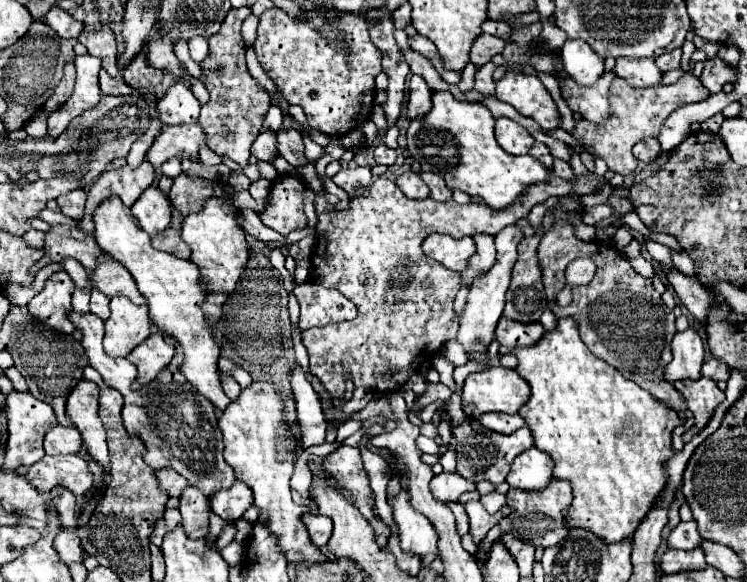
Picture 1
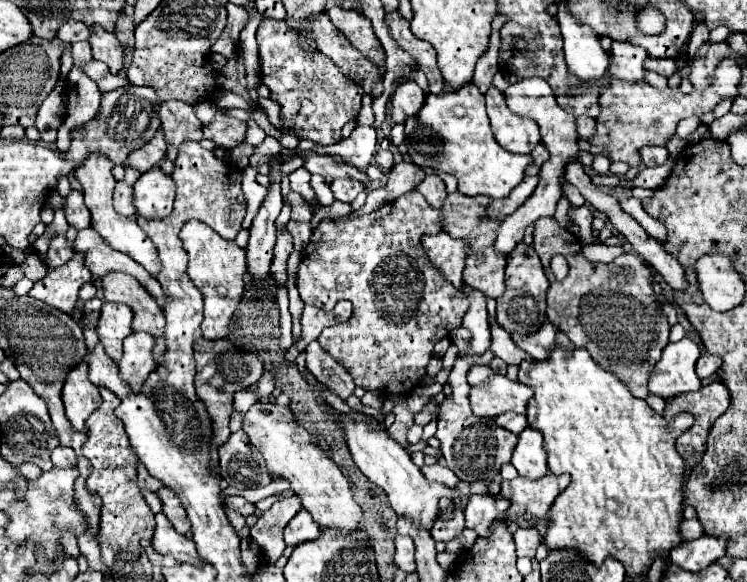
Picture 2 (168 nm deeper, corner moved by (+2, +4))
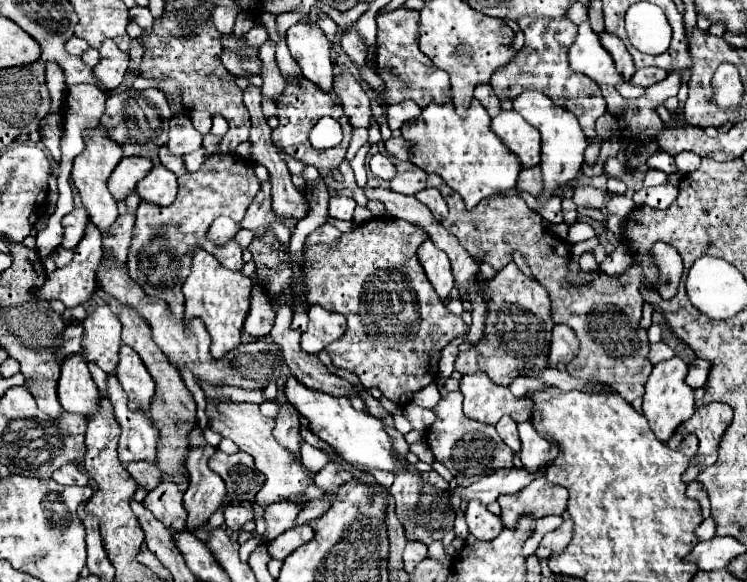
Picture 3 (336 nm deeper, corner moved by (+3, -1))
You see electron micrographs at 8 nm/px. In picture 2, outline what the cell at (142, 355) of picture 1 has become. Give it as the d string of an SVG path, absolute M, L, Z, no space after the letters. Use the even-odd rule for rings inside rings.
M145 332L129 334L123 342L125 354L119 360L119 378L137 394L147 376L157 368L153 362L153 336Z

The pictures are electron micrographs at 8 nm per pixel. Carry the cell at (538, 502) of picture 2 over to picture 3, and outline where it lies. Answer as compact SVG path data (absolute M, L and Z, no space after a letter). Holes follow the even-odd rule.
M538 475L522 491L518 491L514 495L500 495L498 503L502 507L502 515L500 517L502 517L504 525L508 527L508 517L516 519L518 515L526 515L530 519L540 519L540 517L546 517L546 515L562 515L564 509L566 509L566 503L568 503L568 491L564 487L560 487L560 485L548 483L546 475Z

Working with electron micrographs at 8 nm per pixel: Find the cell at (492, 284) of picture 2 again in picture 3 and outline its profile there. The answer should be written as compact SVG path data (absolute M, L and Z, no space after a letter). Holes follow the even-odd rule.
M428 175L428 187L440 189L450 209L442 225L452 235L456 235L460 245L470 253L474 261L488 263L496 271L500 271L512 261L512 251L522 251L532 269L532 275L540 283L544 283L544 287L548 287L552 301L552 321L568 325L580 341L578 355L566 365L566 371L572 377L594 377L606 383L610 389L618 391L620 397L628 403L644 395L644 385L654 365L648 359L648 329L640 327L644 305L640 289L650 287L650 283L644 283L640 263L632 263L620 275L606 275L604 271L572 273L568 269L570 245L564 239L548 233L548 229L542 225L542 217L536 211L532 211L518 195L500 195L484 199L478 203L478 207L466 209L462 197L454 189L450 189L440 175Z

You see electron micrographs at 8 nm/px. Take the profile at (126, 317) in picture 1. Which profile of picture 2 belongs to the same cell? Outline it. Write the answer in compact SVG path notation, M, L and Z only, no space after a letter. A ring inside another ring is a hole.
M103 302L97 322L97 334L105 348L105 354L115 362L121 360L123 340L131 334L131 320L133 320L133 312L129 306Z

